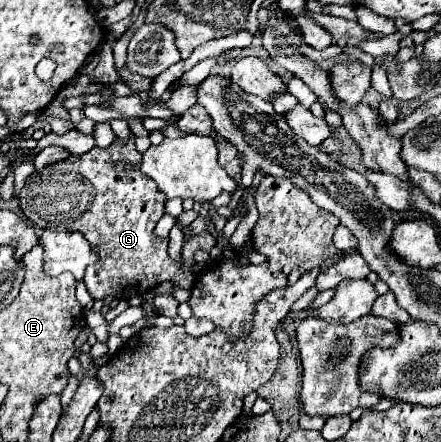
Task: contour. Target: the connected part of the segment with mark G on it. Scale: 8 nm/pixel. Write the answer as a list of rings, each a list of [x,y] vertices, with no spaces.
[[[135,134],[129,136],[127,142],[121,142],[119,138],[113,140],[107,148],[93,148],[81,156],[69,156],[67,160],[61,160],[57,164],[51,164],[49,168],[43,168],[41,172],[33,172],[25,188],[21,190],[21,210],[23,214],[35,222],[41,228],[53,228],[53,230],[79,230],[85,234],[89,244],[101,252],[101,260],[85,270],[85,286],[89,294],[97,300],[105,296],[123,298],[129,300],[133,296],[143,296],[145,292],[153,290],[165,280],[175,280],[177,286],[189,290],[193,287],[195,273],[188,270],[179,270],[179,262],[171,262],[167,256],[167,240],[155,236],[155,224],[163,216],[165,210],[165,194],[157,190],[153,180],[143,176],[137,170],[121,168],[119,162],[130,161],[132,164],[140,164],[141,153],[135,147]]]

